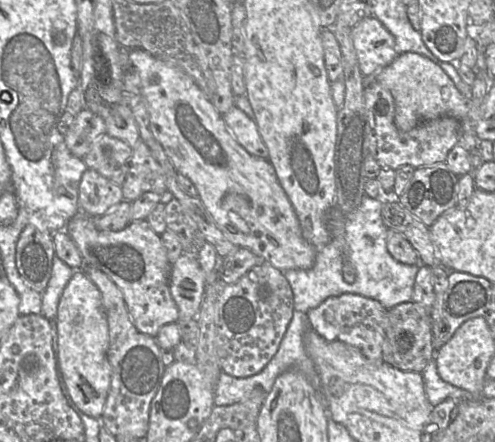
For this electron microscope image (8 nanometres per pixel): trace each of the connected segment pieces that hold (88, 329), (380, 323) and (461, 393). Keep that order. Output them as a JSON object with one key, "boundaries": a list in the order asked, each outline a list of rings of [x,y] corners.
{"boundaries":[[[[75,270],[59,300],[57,314],[52,324],[53,349],[57,362],[58,378],[62,376],[66,389],[77,407],[86,415],[100,419],[111,383],[111,366],[107,351],[109,328],[102,305],[102,296],[97,286],[83,270]]],[[[345,293],[339,296],[329,297],[318,307],[312,308],[306,312],[308,326],[316,331],[321,337],[328,341],[340,341],[357,347],[361,350],[363,355],[372,362],[384,362],[382,347],[389,327],[388,314],[389,310],[386,309],[380,302],[353,293]]],[[[431,360],[421,374],[427,398],[433,407],[448,398],[458,400],[473,399],[468,391],[457,388],[440,378],[435,360]]]]}

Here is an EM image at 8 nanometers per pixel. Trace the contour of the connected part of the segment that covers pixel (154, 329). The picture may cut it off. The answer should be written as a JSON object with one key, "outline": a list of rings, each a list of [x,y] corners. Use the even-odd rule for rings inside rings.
{"outline":[[[80,210],[65,232],[79,249],[84,264],[104,272],[120,288],[137,330],[155,338],[162,326],[177,323],[179,310],[170,291],[171,263],[160,236],[146,220],[130,222],[120,231],[103,231],[94,225],[94,217]]]}

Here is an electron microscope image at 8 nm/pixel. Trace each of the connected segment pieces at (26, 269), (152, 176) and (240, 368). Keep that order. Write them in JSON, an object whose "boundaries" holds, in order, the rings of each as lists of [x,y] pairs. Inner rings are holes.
{"boundaries":[[[[27,224],[16,243],[15,263],[25,284],[42,294],[49,282],[55,257],[53,233]]],[[[142,141],[133,148],[129,171],[121,189],[124,200],[131,203],[145,192],[162,195],[167,191],[165,173]]],[[[261,261],[233,284],[226,284],[217,300],[215,337],[222,372],[246,378],[261,372],[277,353],[293,317],[292,289],[284,273]]]]}

